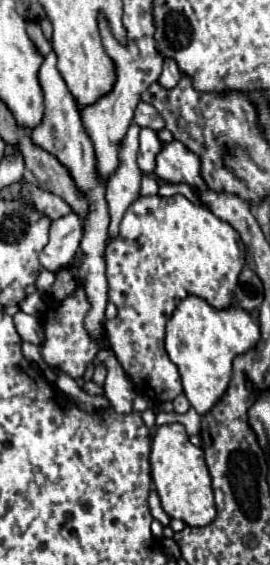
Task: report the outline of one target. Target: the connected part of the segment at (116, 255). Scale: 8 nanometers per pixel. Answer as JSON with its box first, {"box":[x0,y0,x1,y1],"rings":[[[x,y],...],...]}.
{"box":[106,195,244,403],"rings":[[[184,195],[174,197],[140,197],[132,203],[122,219],[120,235],[108,243],[106,251],[106,277],[108,277],[108,301],[118,307],[118,317],[114,321],[106,321],[108,339],[112,351],[120,365],[124,367],[128,379],[134,383],[136,391],[148,397],[154,403],[174,401],[182,393],[178,367],[170,361],[164,347],[164,329],[166,323],[186,295],[198,295],[206,299],[212,307],[224,309],[232,301],[232,291],[238,283],[238,275],[244,267],[242,249],[238,245],[238,233],[212,215],[204,205],[188,201]]]}

